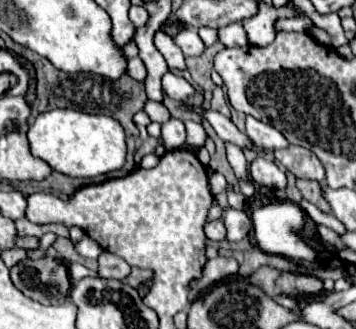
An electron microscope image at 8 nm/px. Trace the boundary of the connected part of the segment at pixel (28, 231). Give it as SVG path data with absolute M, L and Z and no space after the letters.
M26 217L16 221L16 229L18 229L18 235L22 235L22 237L40 237L42 233L46 233L44 229L40 231L40 225L36 225L36 223L28 221Z

